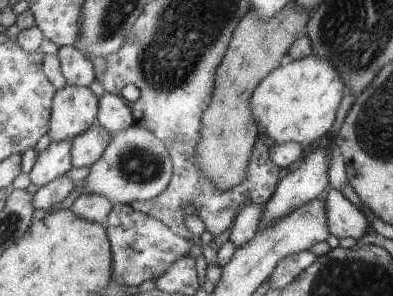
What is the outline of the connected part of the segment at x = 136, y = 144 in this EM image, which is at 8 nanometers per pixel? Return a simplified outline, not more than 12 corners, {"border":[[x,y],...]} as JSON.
{"border":[[115,133],[85,187],[113,205],[150,200],[174,176],[163,140]]}

